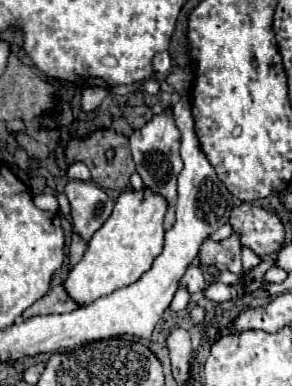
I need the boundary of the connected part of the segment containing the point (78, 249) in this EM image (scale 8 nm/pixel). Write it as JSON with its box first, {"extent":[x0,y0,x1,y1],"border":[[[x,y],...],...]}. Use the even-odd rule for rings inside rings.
{"extent":[68,236,86,270],"border":[[[72,236],[72,240],[70,240],[70,248],[68,248],[68,270],[70,268],[74,268],[78,262],[80,262],[80,258],[82,258],[82,254],[84,254],[84,246],[86,242],[84,240],[80,240],[80,236]]]}

